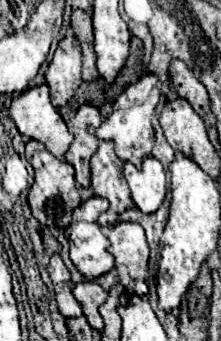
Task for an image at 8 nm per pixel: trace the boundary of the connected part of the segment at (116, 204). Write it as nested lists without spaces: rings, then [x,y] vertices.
[[[102,141],[98,151],[90,159],[92,169],[92,191],[96,197],[108,199],[110,207],[100,215],[98,223],[102,227],[114,225],[118,217],[132,205],[132,197],[128,191],[128,183],[122,173],[122,161],[114,153],[114,143]]]

